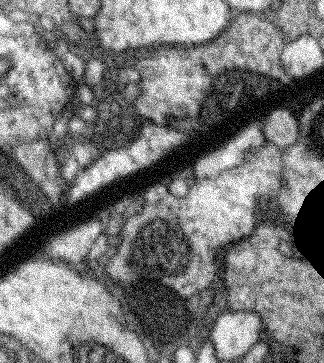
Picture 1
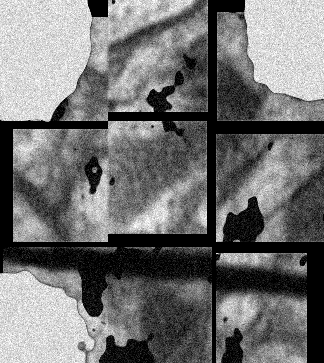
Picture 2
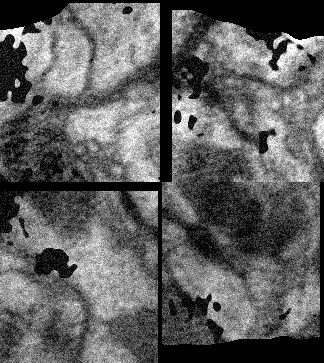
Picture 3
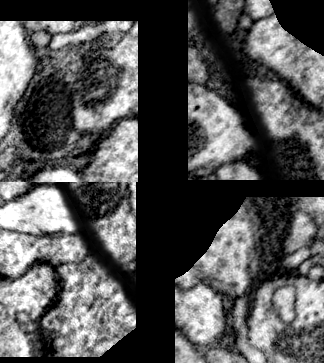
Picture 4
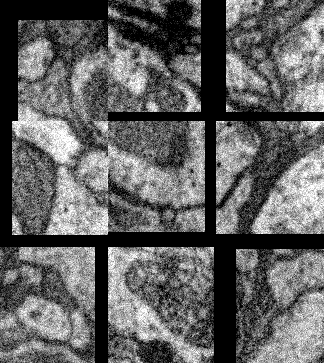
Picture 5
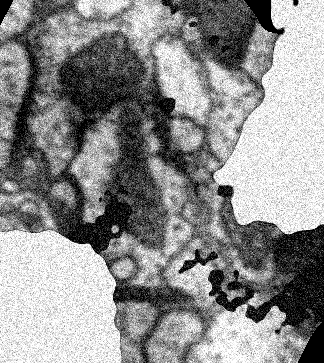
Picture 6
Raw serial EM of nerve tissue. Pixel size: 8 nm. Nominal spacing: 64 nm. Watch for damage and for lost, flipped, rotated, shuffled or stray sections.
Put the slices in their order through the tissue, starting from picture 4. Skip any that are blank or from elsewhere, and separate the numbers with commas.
4, 1, 6, 2, 3, 5

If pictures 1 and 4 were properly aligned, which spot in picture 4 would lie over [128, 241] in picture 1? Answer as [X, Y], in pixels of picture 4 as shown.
[80, 54]

